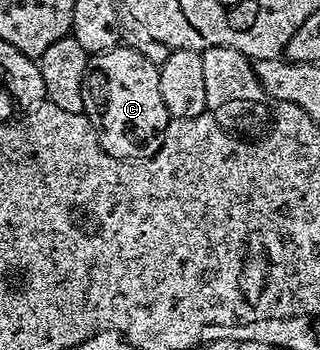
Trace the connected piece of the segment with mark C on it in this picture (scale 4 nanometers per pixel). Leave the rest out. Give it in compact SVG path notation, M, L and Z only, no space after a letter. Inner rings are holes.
M118 44L110 50L104 50L92 55L87 62L92 71L91 78L101 82L101 130L105 133L104 141L110 147L118 146L118 151L129 152L136 142L158 133L166 125L165 106L159 96L158 67L147 60L137 50L130 46ZM94 70L94 74L93 74ZM113 145L113 146L112 146Z

